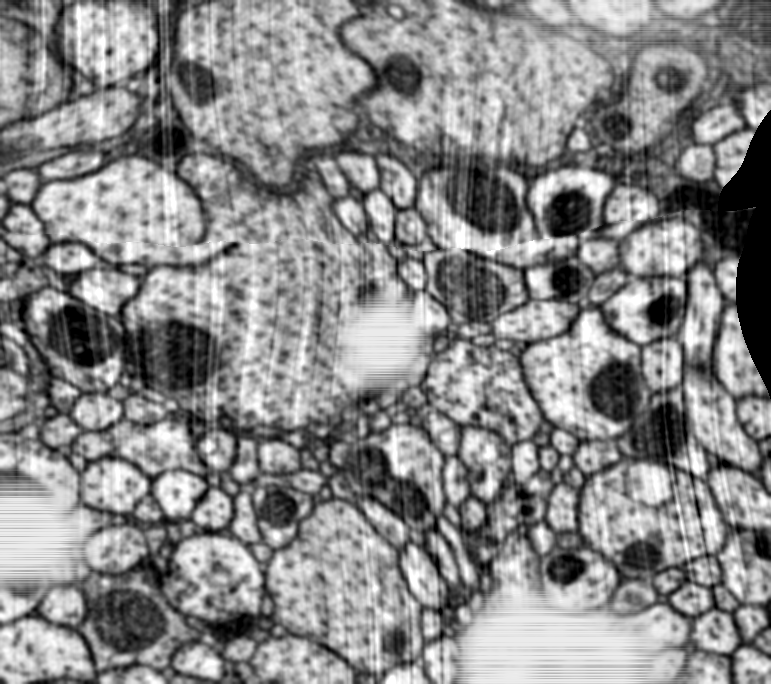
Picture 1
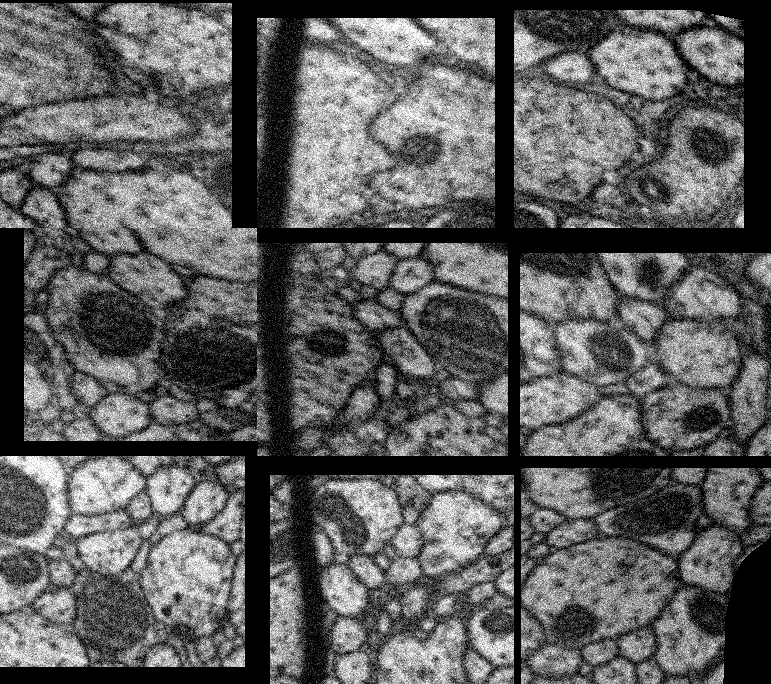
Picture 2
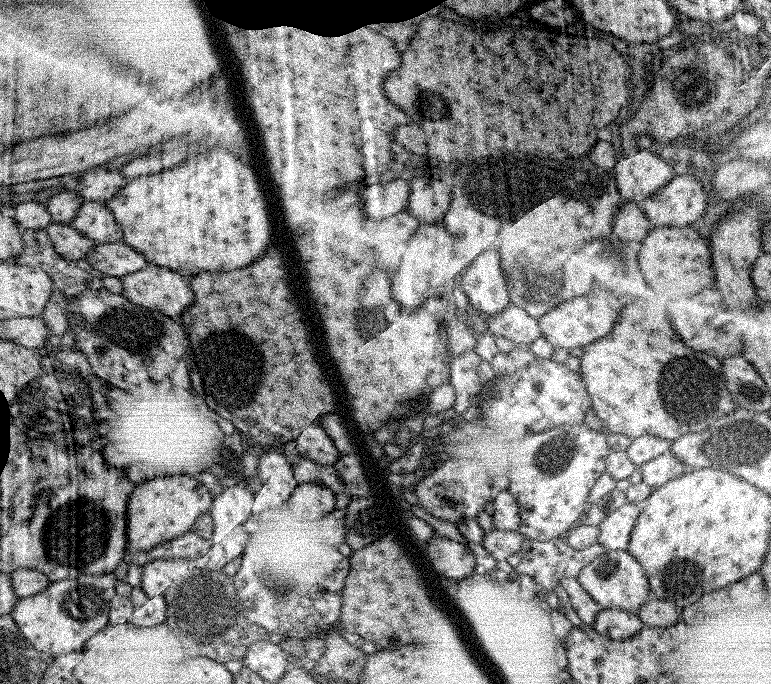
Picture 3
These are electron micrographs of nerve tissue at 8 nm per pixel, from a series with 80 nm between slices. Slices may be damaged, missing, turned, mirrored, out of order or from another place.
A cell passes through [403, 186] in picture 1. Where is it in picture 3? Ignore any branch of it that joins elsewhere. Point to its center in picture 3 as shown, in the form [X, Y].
[428, 199]

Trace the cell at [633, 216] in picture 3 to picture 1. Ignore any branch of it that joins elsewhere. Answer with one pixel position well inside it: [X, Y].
[602, 256]

